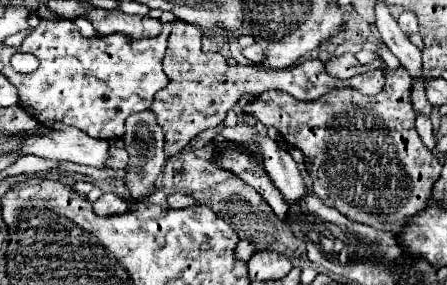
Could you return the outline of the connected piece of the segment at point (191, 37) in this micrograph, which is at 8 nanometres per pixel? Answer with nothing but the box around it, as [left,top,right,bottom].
[150,20,384,156]

